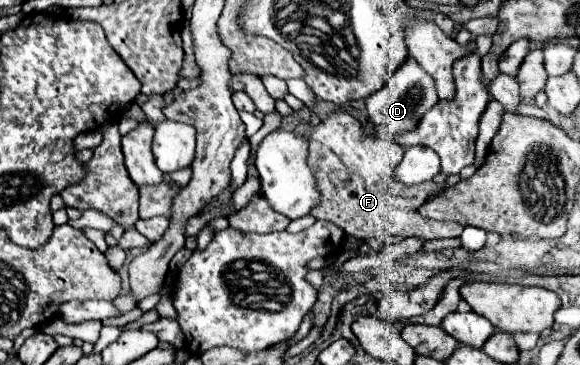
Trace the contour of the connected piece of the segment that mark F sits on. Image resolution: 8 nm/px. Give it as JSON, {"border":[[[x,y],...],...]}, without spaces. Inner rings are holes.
{"border":[[[337,112],[331,114],[325,122],[317,128],[311,124],[299,124],[299,134],[309,134],[309,164],[315,170],[315,178],[321,190],[323,200],[311,212],[317,220],[331,220],[339,226],[345,234],[351,234],[361,240],[369,238],[387,238],[387,236],[401,236],[401,238],[421,238],[421,240],[435,240],[435,238],[459,238],[463,232],[461,224],[455,222],[435,222],[429,218],[421,218],[417,212],[419,204],[427,198],[439,196],[447,190],[447,184],[437,184],[433,180],[405,186],[397,180],[397,164],[401,164],[405,148],[397,142],[385,140],[371,140],[371,136],[361,132],[361,124],[345,114]]]}

